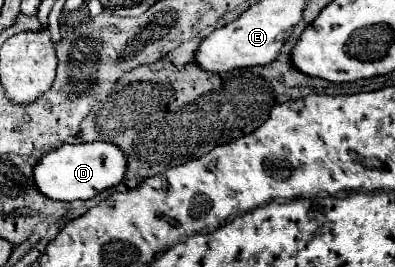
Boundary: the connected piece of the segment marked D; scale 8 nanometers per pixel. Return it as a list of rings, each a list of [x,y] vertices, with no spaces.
[[[92,141],[92,143],[76,143],[62,145],[56,151],[46,153],[34,169],[34,181],[40,193],[56,201],[76,201],[76,199],[92,199],[104,189],[116,187],[124,181],[128,171],[126,153],[120,151],[114,143],[108,141]]]

